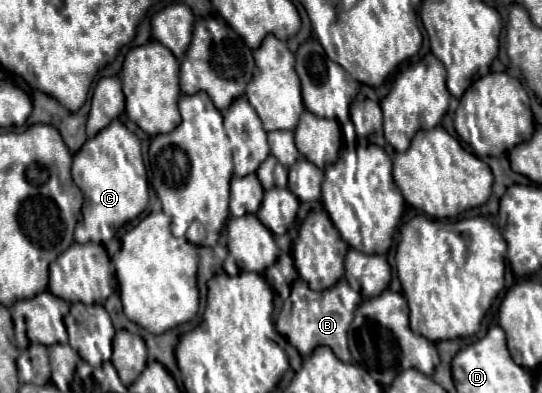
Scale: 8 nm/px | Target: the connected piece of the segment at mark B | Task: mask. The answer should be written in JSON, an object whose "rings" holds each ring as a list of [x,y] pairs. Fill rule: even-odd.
{"rings":[[[298,278],[292,284],[292,292],[282,306],[282,312],[275,322],[275,327],[282,336],[288,338],[288,342],[302,356],[308,356],[316,346],[330,346],[332,352],[342,362],[350,362],[352,356],[348,350],[348,329],[361,300],[360,293],[351,288],[345,279],[340,280],[326,292],[316,294],[314,290],[308,288],[304,280]]]}

